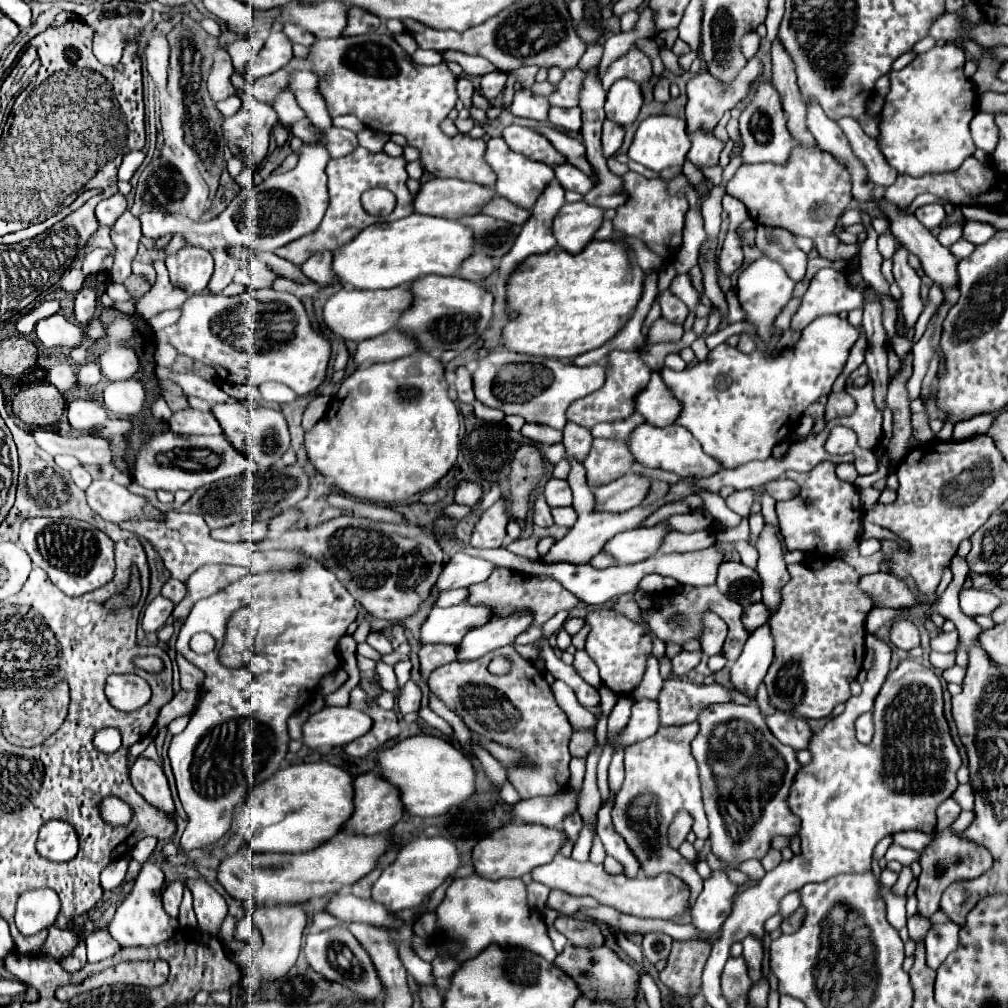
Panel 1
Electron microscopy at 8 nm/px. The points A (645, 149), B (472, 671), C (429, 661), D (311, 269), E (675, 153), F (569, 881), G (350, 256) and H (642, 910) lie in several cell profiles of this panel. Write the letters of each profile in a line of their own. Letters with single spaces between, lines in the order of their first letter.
A E
B
C
D
F H
G

